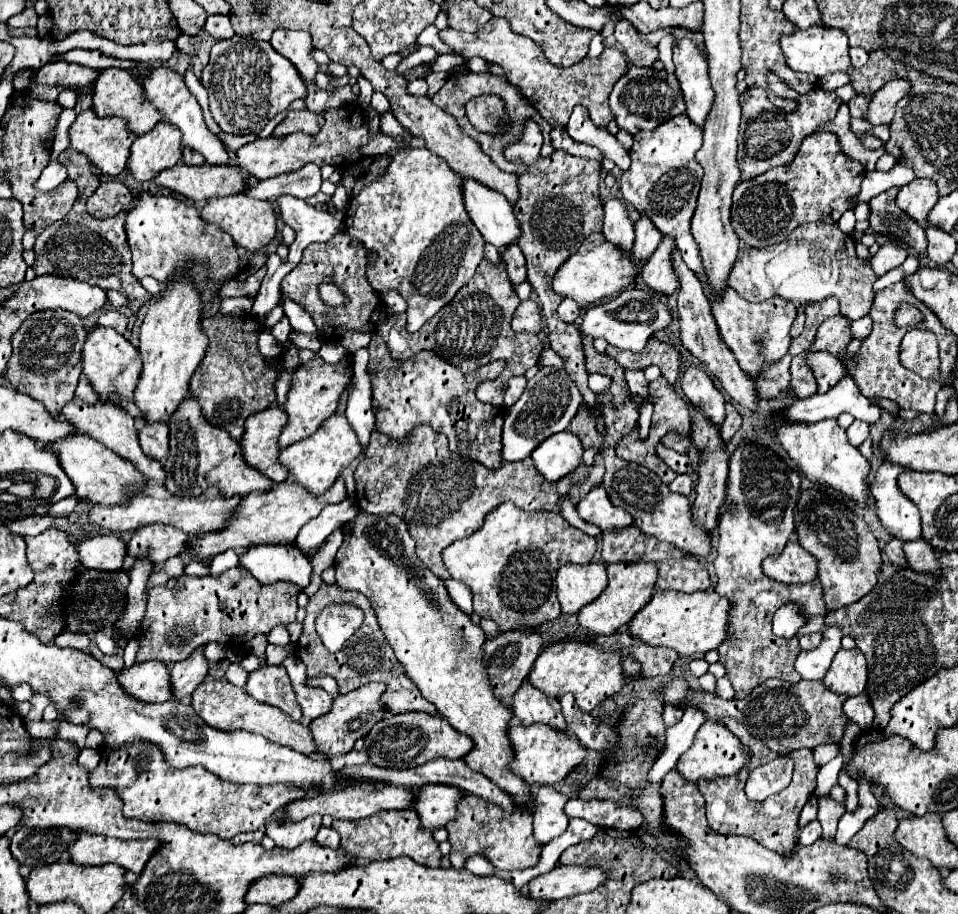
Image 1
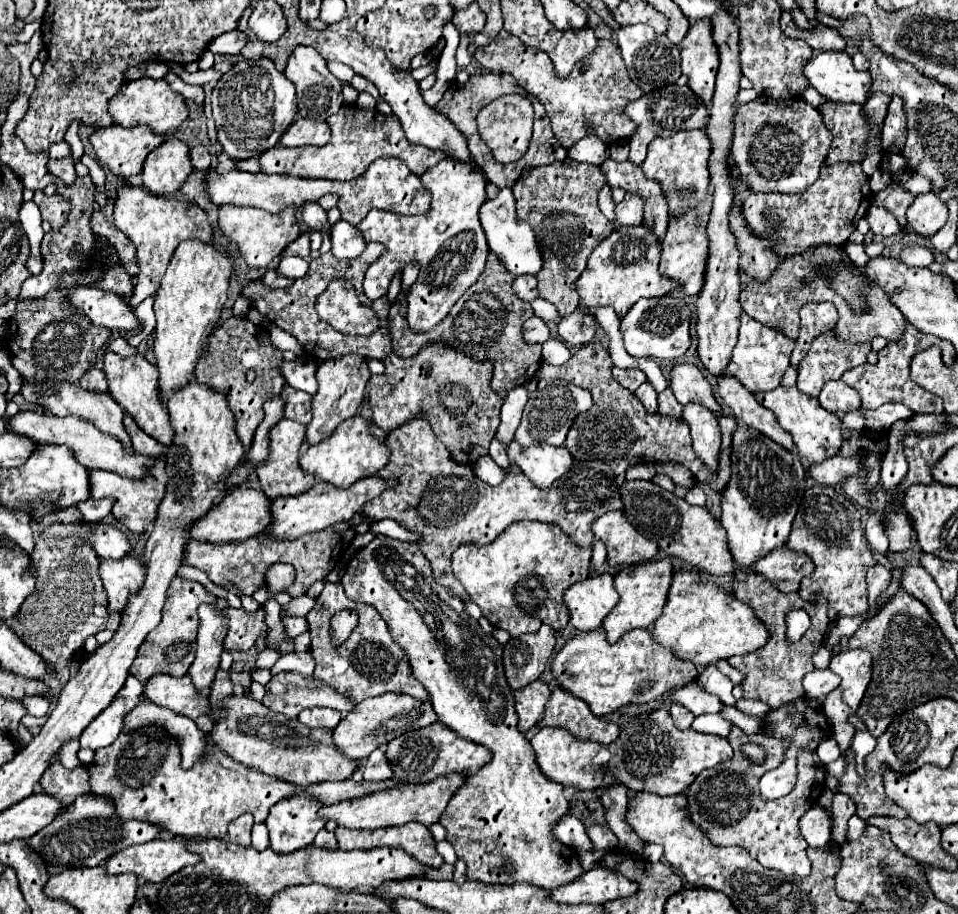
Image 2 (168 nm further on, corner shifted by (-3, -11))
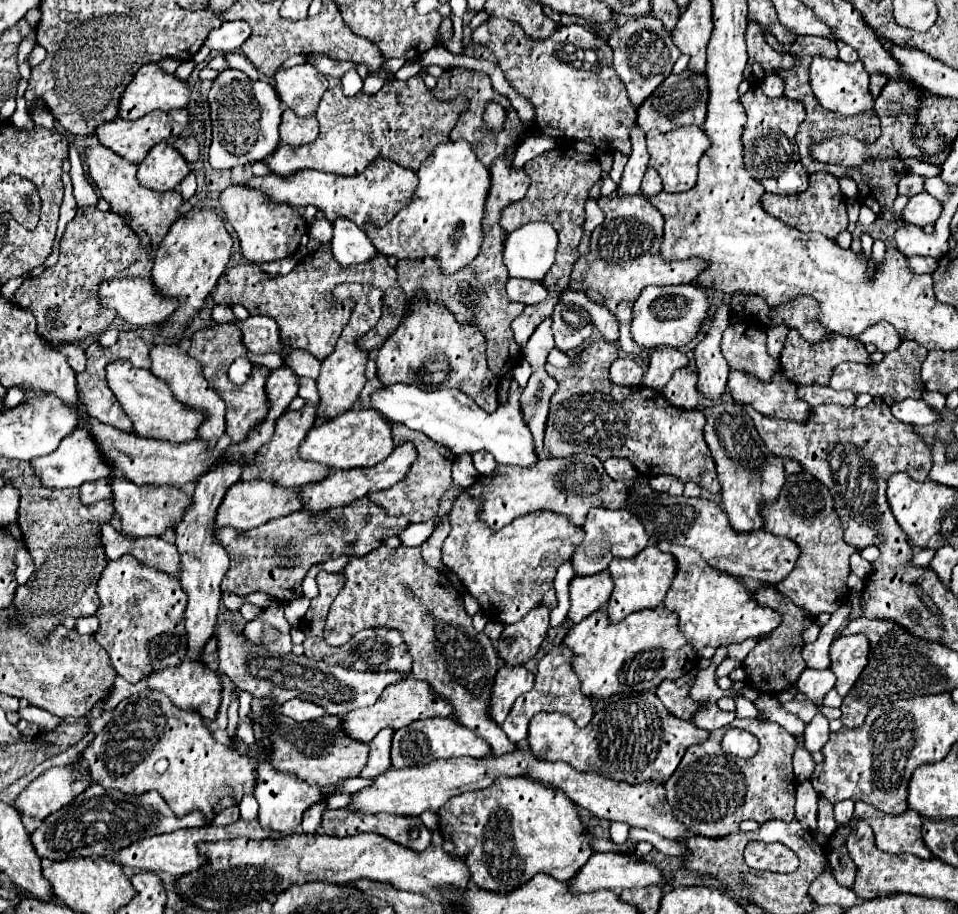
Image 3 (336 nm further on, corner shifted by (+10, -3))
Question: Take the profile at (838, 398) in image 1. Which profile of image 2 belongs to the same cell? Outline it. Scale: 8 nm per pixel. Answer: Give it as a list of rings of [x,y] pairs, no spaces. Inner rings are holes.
[[[886,403],[874,411],[870,411],[870,409],[860,409],[860,411],[866,415],[866,427],[872,431],[888,431],[892,427],[892,423],[914,417],[914,411],[910,411],[902,403]]]

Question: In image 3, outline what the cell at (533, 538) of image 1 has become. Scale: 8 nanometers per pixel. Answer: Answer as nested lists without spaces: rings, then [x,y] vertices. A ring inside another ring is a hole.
[[[462,493],[454,502],[449,521],[451,521],[451,533],[447,535],[443,543],[443,563],[447,569],[451,569],[459,581],[465,585],[465,589],[479,601],[481,609],[485,611],[485,617],[489,621],[497,621],[503,625],[517,623],[521,621],[527,611],[533,607],[549,607],[553,609],[557,605],[555,589],[553,589],[553,579],[557,573],[557,567],[573,557],[573,551],[577,545],[581,545],[583,539],[583,529],[575,527],[573,523],[567,521],[567,517],[541,511],[541,513],[527,513],[525,517],[513,519],[511,525],[505,525],[499,531],[491,531],[485,523],[479,521],[477,517],[477,501],[468,493]]]

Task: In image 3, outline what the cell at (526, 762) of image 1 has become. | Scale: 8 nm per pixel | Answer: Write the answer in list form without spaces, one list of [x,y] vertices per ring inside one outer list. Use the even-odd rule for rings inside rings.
[[[653,693],[623,697],[597,711],[585,729],[579,729],[571,717],[561,713],[539,713],[529,723],[529,749],[543,761],[565,761],[577,771],[601,773],[615,781],[627,783],[665,783],[689,745],[709,737],[709,731],[695,727],[691,721],[671,715],[661,699]]]

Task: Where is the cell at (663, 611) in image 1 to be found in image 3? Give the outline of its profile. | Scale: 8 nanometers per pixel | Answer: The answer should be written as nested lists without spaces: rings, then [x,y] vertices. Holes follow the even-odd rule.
[[[667,541],[657,543],[657,547],[677,559],[677,575],[673,577],[663,605],[665,609],[677,613],[679,631],[685,635],[687,643],[693,645],[695,651],[703,647],[719,647],[729,643],[741,643],[751,637],[761,637],[781,623],[777,611],[757,605],[751,597],[751,591],[747,591],[743,583],[709,567],[697,551],[671,545]]]

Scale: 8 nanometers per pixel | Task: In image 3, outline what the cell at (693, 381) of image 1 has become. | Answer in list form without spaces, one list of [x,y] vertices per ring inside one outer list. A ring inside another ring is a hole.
[[[659,347],[649,357],[649,371],[645,373],[643,385],[661,391],[665,383],[669,383],[673,371],[677,371],[679,367],[687,367],[687,365],[689,365],[689,359],[679,349]]]

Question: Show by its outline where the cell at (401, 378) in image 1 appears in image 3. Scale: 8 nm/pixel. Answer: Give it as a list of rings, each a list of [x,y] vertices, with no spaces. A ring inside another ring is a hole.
[[[423,297],[415,299],[411,311],[377,351],[377,379],[385,383],[417,383],[417,387],[455,387],[465,391],[485,411],[497,409],[497,377],[487,369],[485,363],[485,337],[483,333],[467,323],[457,323],[455,317],[437,303],[427,303]]]

